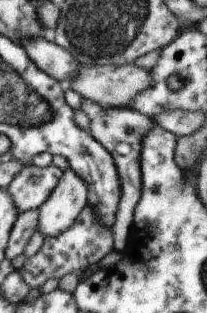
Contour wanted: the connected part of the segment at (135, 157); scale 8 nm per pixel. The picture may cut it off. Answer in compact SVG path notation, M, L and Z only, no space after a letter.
M82 99L79 110L89 120L88 133L107 150L118 168L118 178L120 181L121 195L118 203L118 210L115 214L115 221L109 230L113 239L113 250L122 252L127 245L128 237L133 232L133 210L138 202L141 189L141 176L139 167L139 152L142 139L149 133L155 125L152 118L145 117L139 112L128 107L122 108L100 108L92 101Z

